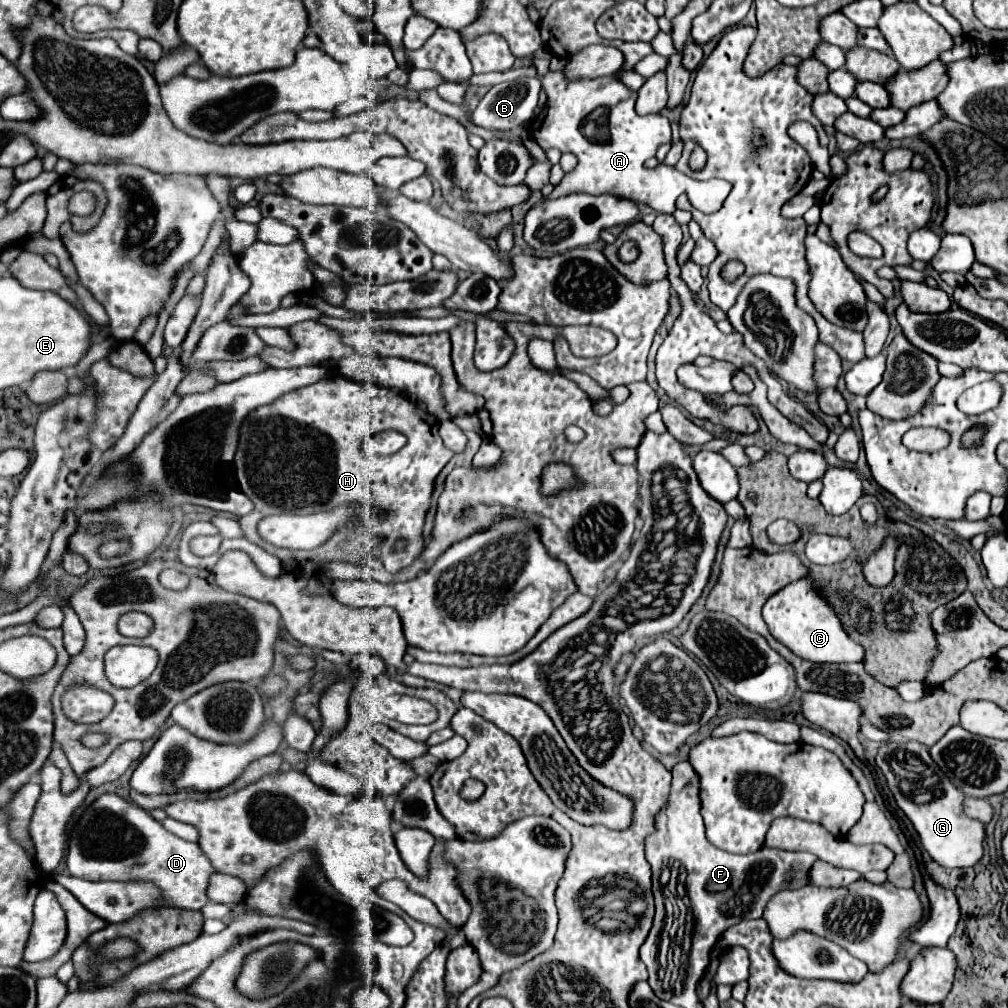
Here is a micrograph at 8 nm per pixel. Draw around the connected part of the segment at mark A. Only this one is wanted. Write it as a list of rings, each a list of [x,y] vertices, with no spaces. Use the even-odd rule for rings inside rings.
[[[523,65],[517,69],[509,69],[505,73],[491,72],[486,74],[473,74],[465,84],[469,86],[493,86],[507,79],[517,79],[517,77],[535,77],[541,81],[545,93],[547,93],[547,103],[543,111],[537,115],[537,119],[531,125],[531,135],[533,139],[541,145],[541,149],[557,147],[559,151],[569,151],[579,159],[579,191],[591,193],[591,195],[601,195],[601,193],[613,193],[617,197],[625,197],[637,203],[645,203],[657,213],[673,213],[677,209],[676,201],[681,193],[687,193],[689,201],[703,213],[715,213],[725,197],[731,191],[731,185],[727,181],[693,181],[687,175],[683,175],[674,167],[659,164],[655,169],[647,169],[645,161],[655,155],[657,147],[661,143],[671,141],[671,125],[669,119],[663,115],[637,115],[635,111],[635,99],[637,93],[629,91],[615,75],[613,77],[599,77],[599,79],[567,79],[563,71],[547,71],[545,75],[539,75],[533,65]]]

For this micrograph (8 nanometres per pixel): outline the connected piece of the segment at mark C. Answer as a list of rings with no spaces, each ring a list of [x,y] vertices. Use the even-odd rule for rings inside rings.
[[[801,579],[791,583],[771,595],[763,605],[765,625],[775,641],[785,645],[791,653],[811,663],[849,663],[863,659],[863,647],[853,643],[841,629],[837,615],[827,607],[827,603],[811,591],[813,581]]]

